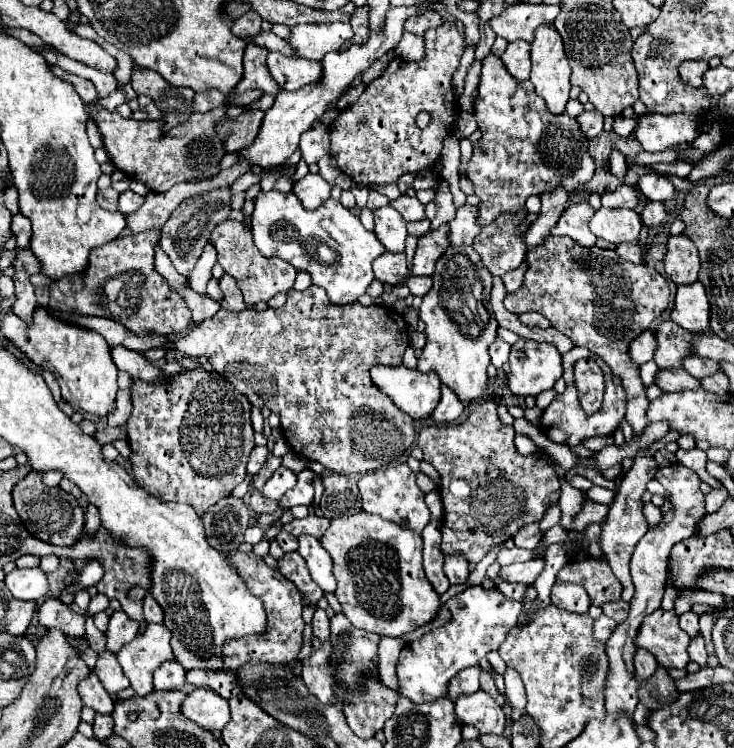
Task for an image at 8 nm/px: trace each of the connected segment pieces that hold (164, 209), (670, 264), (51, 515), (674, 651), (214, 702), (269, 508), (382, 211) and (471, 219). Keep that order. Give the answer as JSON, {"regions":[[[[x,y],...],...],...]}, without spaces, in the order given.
{"regions":[[[[216,177],[216,179],[210,179],[210,181],[202,181],[202,183],[190,183],[190,181],[178,183],[166,193],[150,191],[146,195],[144,205],[138,211],[126,215],[126,227],[132,233],[142,233],[142,231],[148,231],[148,229],[162,229],[162,225],[168,221],[170,213],[186,197],[192,197],[192,195],[202,193],[202,191],[212,191],[220,185],[222,185],[222,179]]],[[[686,235],[668,237],[664,269],[676,285],[690,285],[696,281],[700,269],[698,249]]],[[[28,473],[22,481],[18,481],[18,485],[12,491],[14,497],[14,507],[22,519],[22,523],[26,525],[26,529],[46,541],[46,543],[54,543],[54,545],[64,545],[70,547],[74,545],[84,531],[84,511],[78,503],[76,497],[72,497],[70,493],[62,491],[60,487],[46,487],[42,485],[42,473]]],[[[656,609],[642,621],[636,637],[636,649],[650,651],[664,669],[684,669],[688,665],[688,643],[690,637],[680,629],[678,615],[662,609]]],[[[194,689],[182,701],[182,713],[208,731],[222,731],[230,721],[228,699],[210,689]]],[[[256,489],[250,491],[250,501],[248,503],[250,503],[250,509],[256,511],[258,515],[262,515],[262,513],[274,513],[276,507],[278,507],[276,501],[270,501],[270,499],[262,497],[262,493],[256,491]]],[[[386,205],[374,211],[374,223],[376,223],[376,237],[380,243],[390,251],[390,253],[402,253],[404,251],[404,241],[406,241],[406,223],[402,215]]],[[[464,205],[458,209],[456,217],[448,223],[450,225],[450,243],[452,245],[472,245],[474,237],[482,231],[478,225],[478,207]]]]}

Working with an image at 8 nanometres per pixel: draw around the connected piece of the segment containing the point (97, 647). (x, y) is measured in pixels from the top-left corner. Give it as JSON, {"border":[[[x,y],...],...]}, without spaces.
{"border":[[[88,615],[85,622],[86,638],[91,649],[99,655],[106,651],[106,637],[94,624],[93,616]]]}

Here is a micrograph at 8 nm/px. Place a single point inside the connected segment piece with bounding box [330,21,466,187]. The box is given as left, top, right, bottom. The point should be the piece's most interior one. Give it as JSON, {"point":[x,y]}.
{"point":[375,141]}

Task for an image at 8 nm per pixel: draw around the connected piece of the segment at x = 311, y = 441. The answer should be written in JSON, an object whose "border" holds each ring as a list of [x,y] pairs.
{"border":[[[310,285],[306,291],[288,291],[288,299],[280,309],[264,311],[226,311],[220,309],[212,319],[188,329],[180,339],[170,337],[138,337],[130,333],[124,325],[104,317],[82,317],[54,313],[60,319],[72,321],[76,325],[88,327],[100,333],[110,347],[122,345],[132,351],[164,349],[180,353],[182,357],[206,357],[212,369],[226,377],[240,393],[246,393],[252,405],[266,405],[272,413],[280,415],[280,429],[290,449],[308,461],[318,461],[326,469],[342,475],[366,473],[390,465],[404,451],[408,451],[418,435],[414,419],[402,413],[384,393],[370,381],[370,367],[374,365],[402,365],[402,355],[408,349],[408,331],[402,315],[384,305],[364,307],[360,303],[330,305],[326,301],[326,291]]]}

